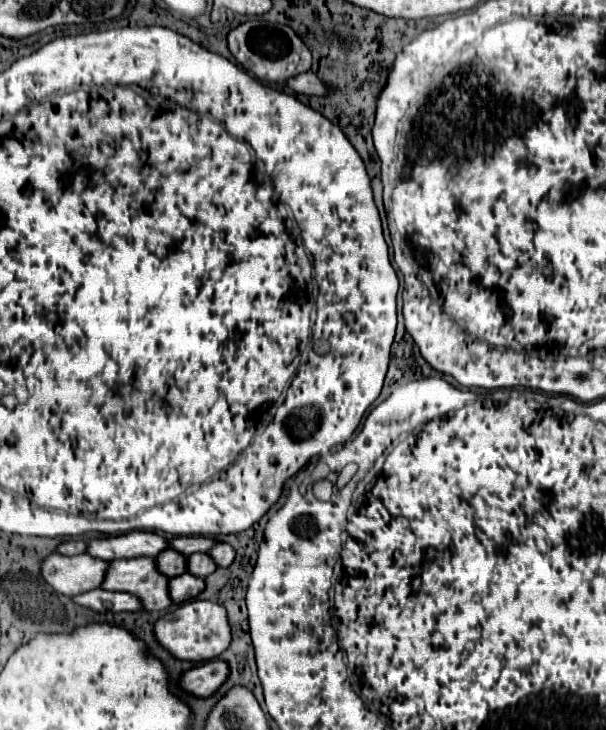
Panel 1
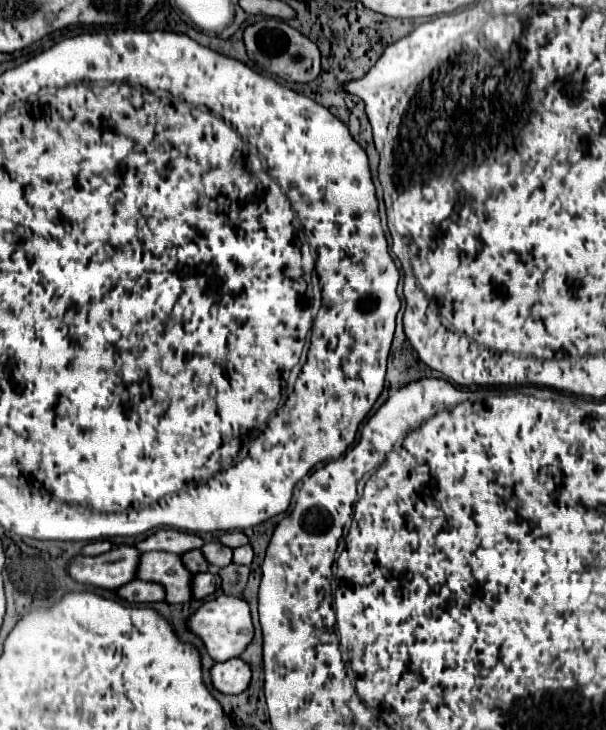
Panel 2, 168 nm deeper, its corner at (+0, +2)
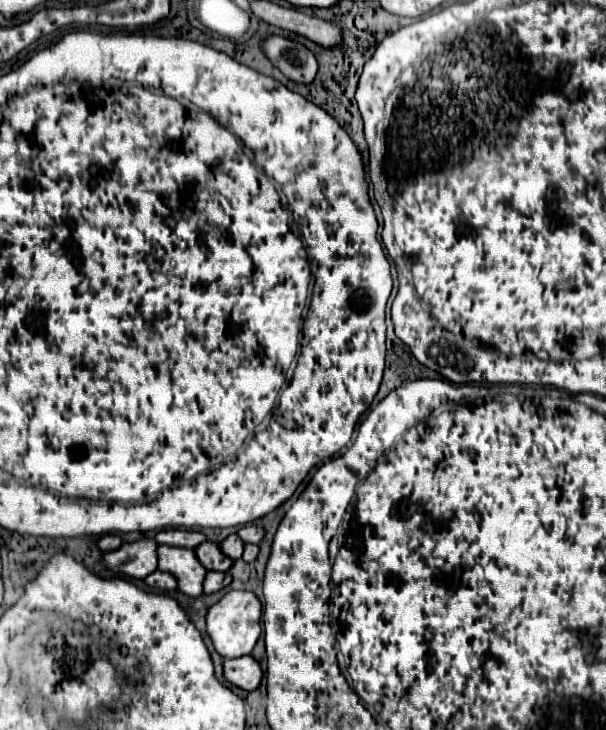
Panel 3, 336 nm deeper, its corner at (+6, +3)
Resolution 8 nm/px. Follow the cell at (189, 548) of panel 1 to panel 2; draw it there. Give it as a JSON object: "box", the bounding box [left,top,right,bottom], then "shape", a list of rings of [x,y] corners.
{"box":[216,532,248,548],"shape":[[[226,532],[222,536],[216,538],[220,544],[228,546],[228,548],[236,548],[236,546],[242,546],[242,544],[248,544],[248,538],[242,534],[242,532]]]}

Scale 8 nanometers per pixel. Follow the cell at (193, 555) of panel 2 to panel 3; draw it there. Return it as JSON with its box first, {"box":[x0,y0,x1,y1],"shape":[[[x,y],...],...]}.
{"box":[196,541,234,571],"shape":[[[204,541],[196,547],[198,559],[202,559],[202,565],[206,565],[208,571],[228,571],[234,565],[234,559],[226,557],[220,549],[220,543]]]}

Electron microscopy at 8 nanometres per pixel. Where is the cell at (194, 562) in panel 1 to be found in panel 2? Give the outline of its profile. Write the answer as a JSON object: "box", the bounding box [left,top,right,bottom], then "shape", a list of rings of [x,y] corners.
{"box":[200,542,232,568],"shape":[[[206,542],[200,550],[202,550],[204,558],[208,560],[208,564],[214,568],[224,568],[232,562],[232,550],[218,542]]]}

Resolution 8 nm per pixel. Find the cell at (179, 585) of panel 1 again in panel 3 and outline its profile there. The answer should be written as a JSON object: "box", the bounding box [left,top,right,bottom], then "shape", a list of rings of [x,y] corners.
{"box":[204,571,232,593],"shape":[[[210,571],[204,581],[204,593],[216,593],[232,583],[230,573],[220,573],[220,571]]]}

